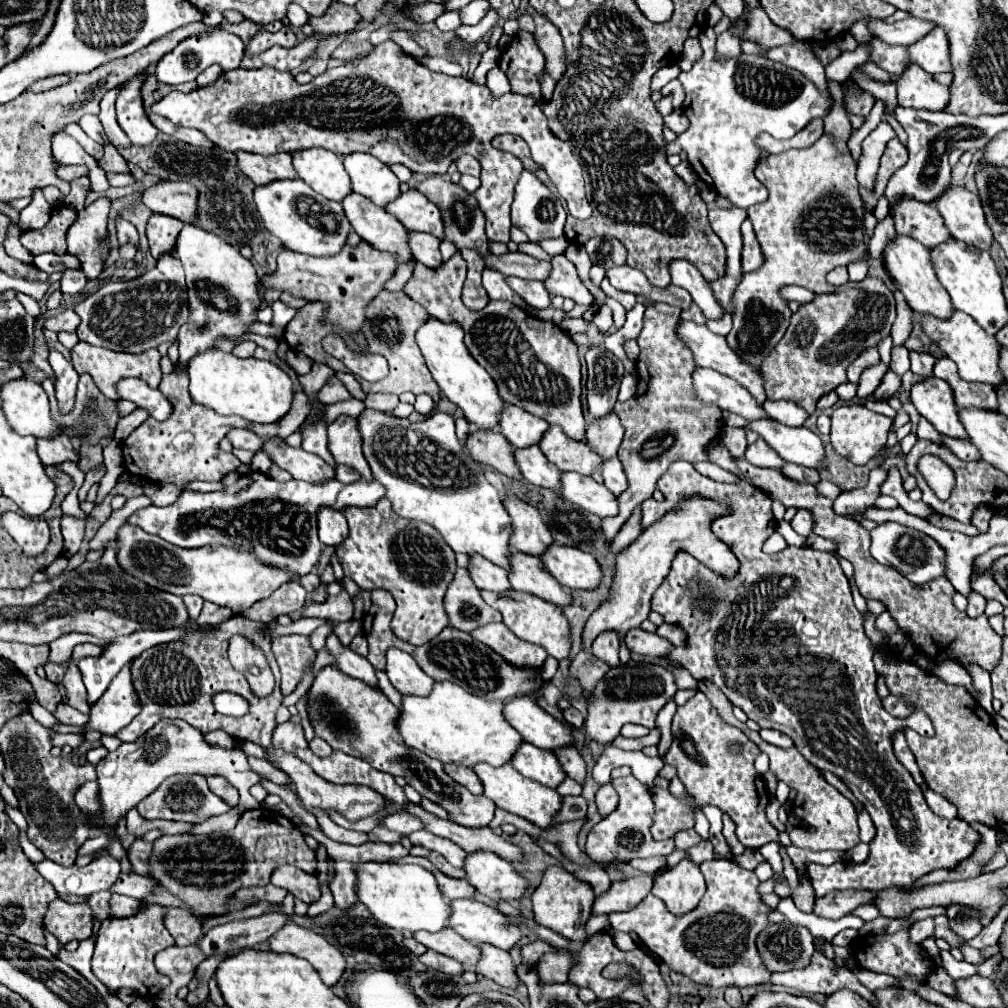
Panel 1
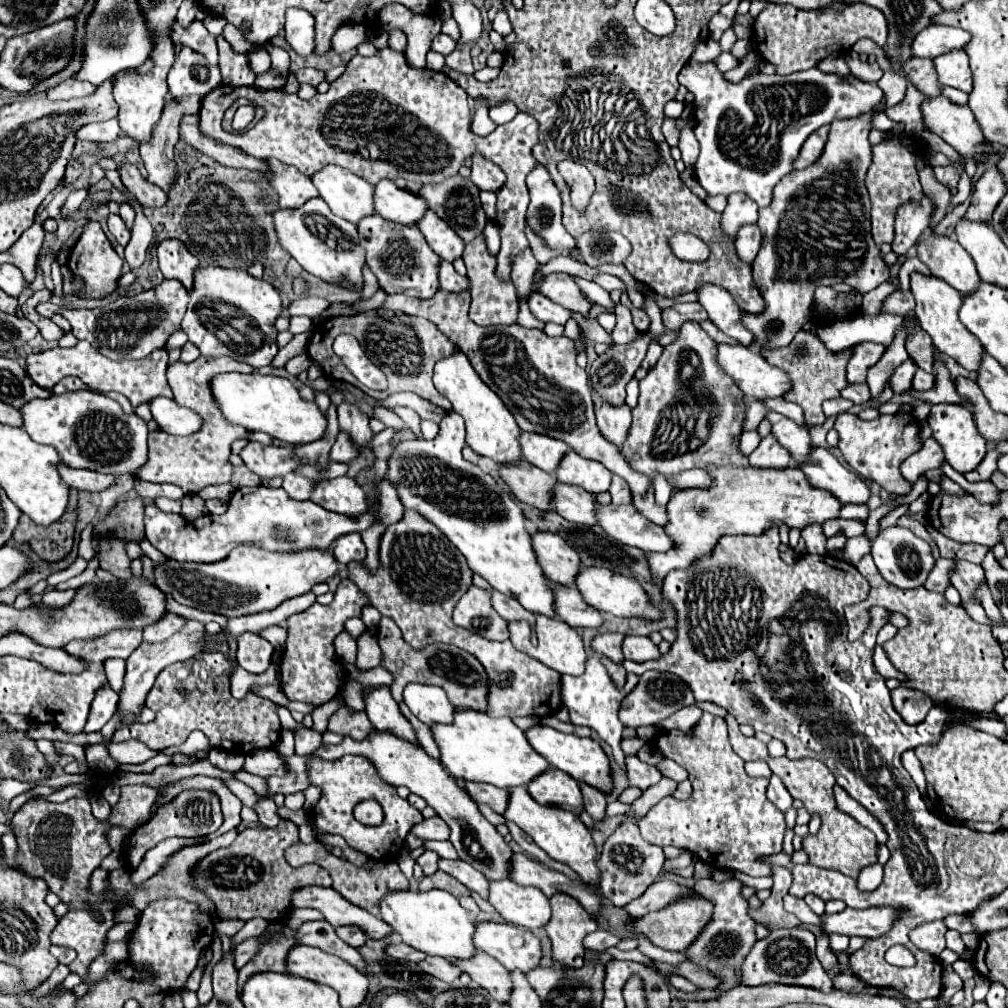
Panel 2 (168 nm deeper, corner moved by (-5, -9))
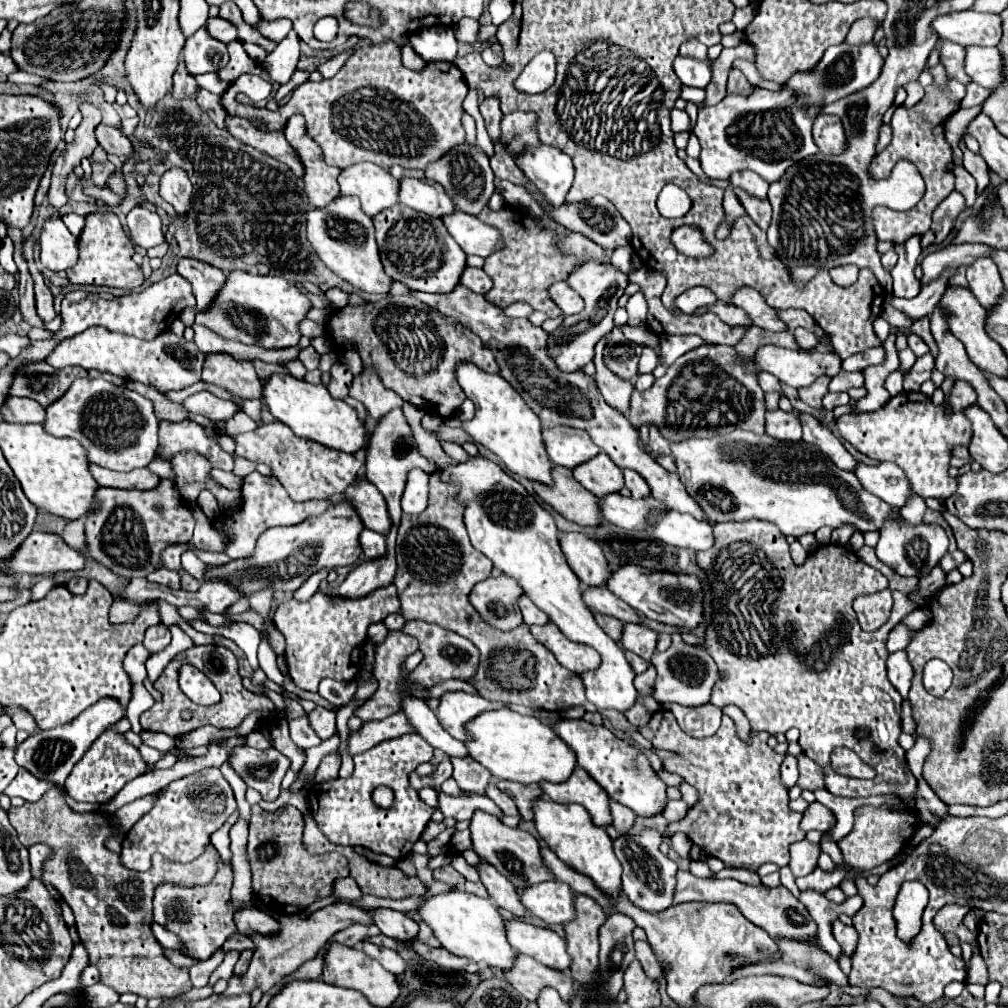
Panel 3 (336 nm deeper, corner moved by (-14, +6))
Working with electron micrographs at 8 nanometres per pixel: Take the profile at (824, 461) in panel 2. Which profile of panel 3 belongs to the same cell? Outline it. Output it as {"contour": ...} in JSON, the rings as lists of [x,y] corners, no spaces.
{"contour":[[[858,462],[854,474],[860,480],[864,490],[878,496],[880,500],[884,500],[890,506],[900,508],[906,502],[906,498],[912,494],[910,482],[906,480],[902,468],[898,468],[892,462],[882,462],[876,466]]]}

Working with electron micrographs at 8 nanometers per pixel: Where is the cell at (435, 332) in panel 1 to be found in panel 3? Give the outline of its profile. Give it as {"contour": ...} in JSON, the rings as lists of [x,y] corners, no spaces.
{"contour":[[[470,362],[456,364],[456,378],[466,398],[476,404],[476,416],[466,424],[451,417],[446,419],[445,424],[450,427],[462,426],[474,438],[474,442],[492,450],[510,472],[516,472],[530,480],[538,480],[542,484],[552,484],[552,462],[540,436],[542,424],[538,416],[526,406],[526,402],[518,396],[518,392],[506,380],[502,380],[500,374],[488,374]]]}

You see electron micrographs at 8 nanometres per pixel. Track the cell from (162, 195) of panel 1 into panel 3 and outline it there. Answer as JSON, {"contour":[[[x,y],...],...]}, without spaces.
{"contour":[[[100,124],[96,128],[96,140],[98,144],[108,152],[108,154],[114,154],[118,158],[134,158],[134,144],[116,128],[112,126],[106,126],[106,124]]]}

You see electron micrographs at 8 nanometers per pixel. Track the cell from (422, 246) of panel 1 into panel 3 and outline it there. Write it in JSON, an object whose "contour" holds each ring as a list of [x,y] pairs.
{"contour":[[[466,266],[462,276],[460,276],[460,284],[464,284],[466,288],[478,292],[478,294],[484,294],[492,288],[492,280],[490,276],[482,270],[482,268],[474,268],[474,266]]]}

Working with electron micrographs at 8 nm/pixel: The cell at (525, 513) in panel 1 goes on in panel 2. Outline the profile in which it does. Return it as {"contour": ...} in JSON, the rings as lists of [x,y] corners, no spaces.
{"contour":[[[535,533],[533,549],[549,581],[567,587],[575,585],[575,575],[581,571],[581,559],[563,537],[555,533]]]}

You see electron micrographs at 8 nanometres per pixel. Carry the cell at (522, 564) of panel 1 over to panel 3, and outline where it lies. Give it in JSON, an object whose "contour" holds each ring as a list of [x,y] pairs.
{"contour":[[[604,586],[584,588],[582,600],[590,608],[590,612],[594,612],[594,614],[600,612],[600,614],[614,616],[622,622],[638,622],[638,614],[626,602],[622,602],[614,594],[610,594],[608,588],[604,588]]]}

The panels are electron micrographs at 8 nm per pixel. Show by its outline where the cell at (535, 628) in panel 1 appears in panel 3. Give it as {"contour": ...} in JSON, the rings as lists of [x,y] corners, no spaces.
{"contour":[[[548,622],[544,626],[528,626],[532,636],[542,642],[556,658],[558,662],[568,668],[570,672],[586,672],[586,670],[594,670],[600,664],[600,656],[598,652],[588,646],[588,644],[578,644],[568,640],[560,628],[554,622]]]}

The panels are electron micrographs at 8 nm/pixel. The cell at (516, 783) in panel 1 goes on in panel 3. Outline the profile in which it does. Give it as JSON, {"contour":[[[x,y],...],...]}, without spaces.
{"contour":[[[540,796],[538,800],[532,800],[532,812],[534,812],[534,824],[538,834],[544,838],[544,842],[548,844],[548,848],[560,858],[564,860],[568,866],[572,866],[574,870],[590,876],[594,880],[594,884],[598,884],[598,888],[602,888],[606,894],[612,894],[616,898],[616,894],[620,892],[620,874],[622,874],[622,866],[618,862],[618,858],[614,856],[612,850],[612,838],[606,834],[606,830],[602,826],[596,826],[592,822],[592,816],[586,812],[586,808],[582,808],[580,804],[558,804],[546,796]]]}

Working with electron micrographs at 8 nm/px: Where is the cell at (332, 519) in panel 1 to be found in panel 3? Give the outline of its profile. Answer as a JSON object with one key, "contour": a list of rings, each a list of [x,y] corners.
{"contour":[[[364,528],[360,534],[360,546],[362,546],[364,558],[378,558],[386,552],[386,538],[380,532],[372,532]]]}

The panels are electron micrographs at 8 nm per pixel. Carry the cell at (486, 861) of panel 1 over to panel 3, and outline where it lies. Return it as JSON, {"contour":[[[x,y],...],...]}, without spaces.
{"contour":[[[548,880],[518,888],[524,908],[546,924],[566,924],[574,918],[574,892],[568,884]]]}

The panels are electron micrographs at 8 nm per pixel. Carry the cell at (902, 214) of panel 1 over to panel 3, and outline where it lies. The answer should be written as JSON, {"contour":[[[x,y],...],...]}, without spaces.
{"contour":[[[986,256],[976,258],[966,268],[966,278],[970,290],[984,308],[990,308],[990,304],[994,304],[994,300],[998,300],[998,296],[1004,292],[1004,284],[998,276],[996,264]]]}

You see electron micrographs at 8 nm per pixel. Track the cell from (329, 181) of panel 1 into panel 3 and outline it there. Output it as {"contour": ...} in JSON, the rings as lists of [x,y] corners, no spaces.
{"contour":[[[360,162],[344,168],[338,176],[338,184],[342,194],[360,198],[360,208],[368,216],[376,216],[398,202],[398,180],[372,162]]]}

